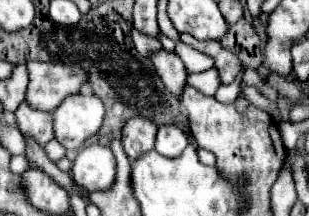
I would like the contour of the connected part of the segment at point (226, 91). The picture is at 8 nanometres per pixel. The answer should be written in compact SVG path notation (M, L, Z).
M242 69L242 71L239 72L233 83L229 85L221 85L214 97L226 105L234 103L240 93L240 83L242 80L242 75L244 75L244 71L246 71L246 69Z

